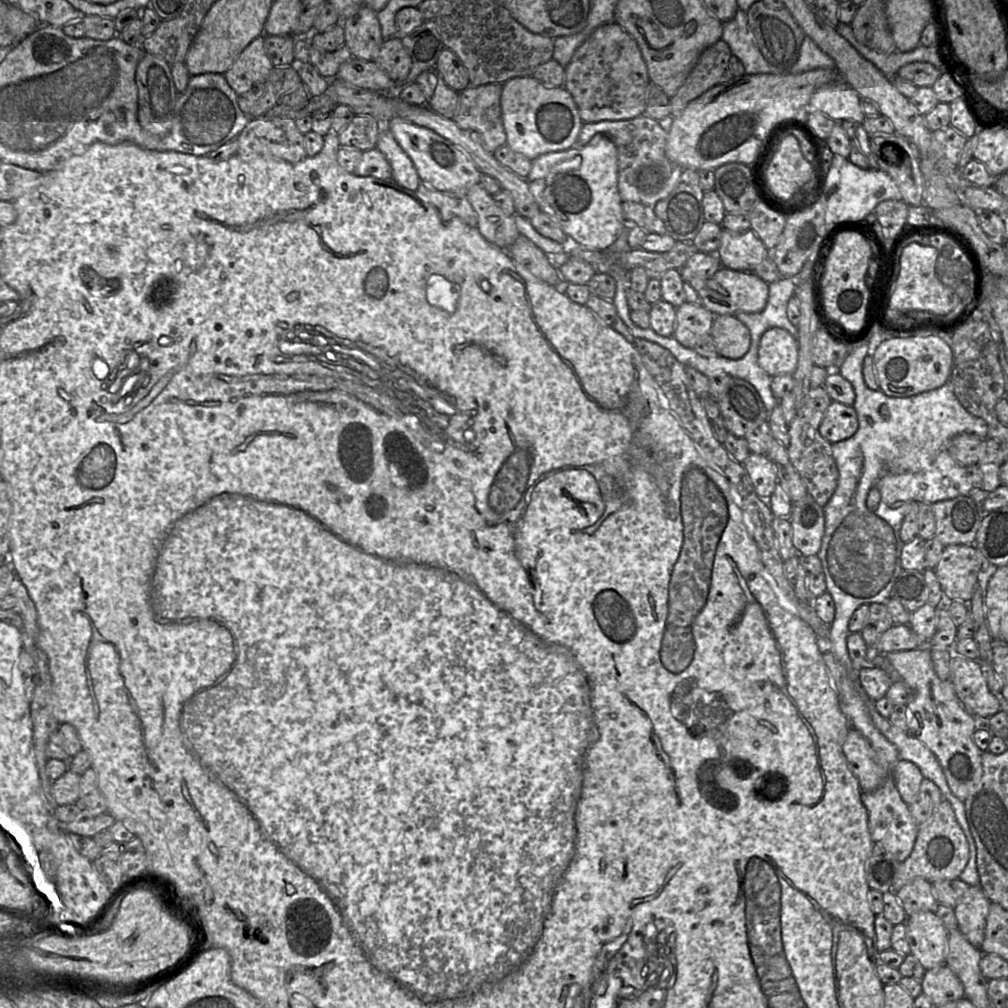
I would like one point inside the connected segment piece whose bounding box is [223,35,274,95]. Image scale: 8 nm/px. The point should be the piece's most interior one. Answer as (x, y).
(252, 66)

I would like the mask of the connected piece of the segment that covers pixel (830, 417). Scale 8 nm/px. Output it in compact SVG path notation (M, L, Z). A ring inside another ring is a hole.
M832 401L819 426L819 433L834 444L851 438L858 427L859 421L854 407Z

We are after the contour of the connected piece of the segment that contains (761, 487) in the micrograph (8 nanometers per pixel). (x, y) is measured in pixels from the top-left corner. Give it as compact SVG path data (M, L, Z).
M750 453L744 467L751 479L757 495L768 499L777 485L776 469L767 455Z

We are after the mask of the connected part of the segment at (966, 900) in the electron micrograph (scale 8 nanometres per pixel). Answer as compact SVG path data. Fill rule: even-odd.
M970 886L953 908L960 932L978 949L984 940L990 903L981 886Z

